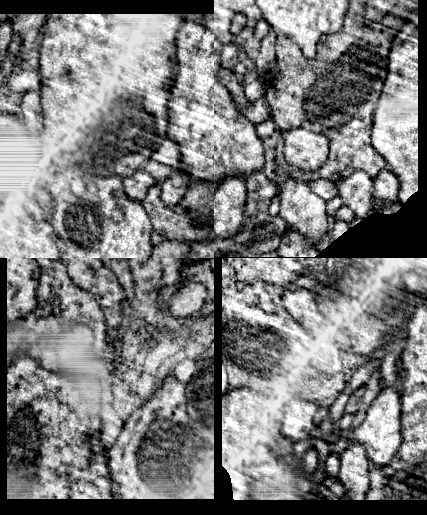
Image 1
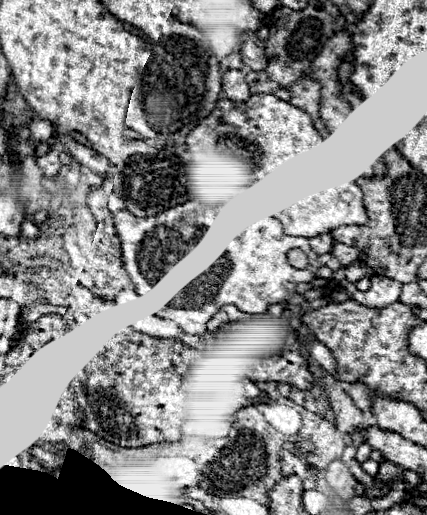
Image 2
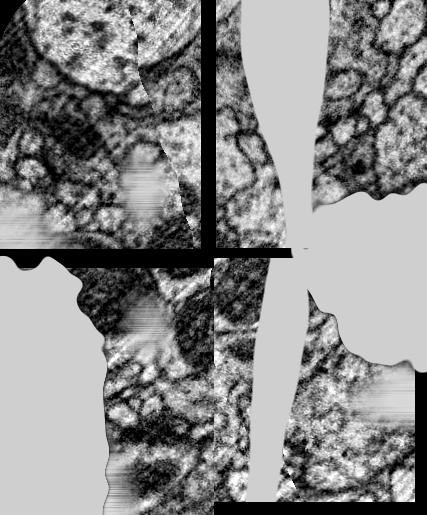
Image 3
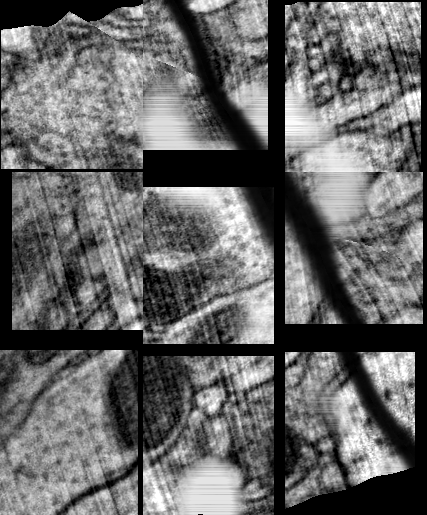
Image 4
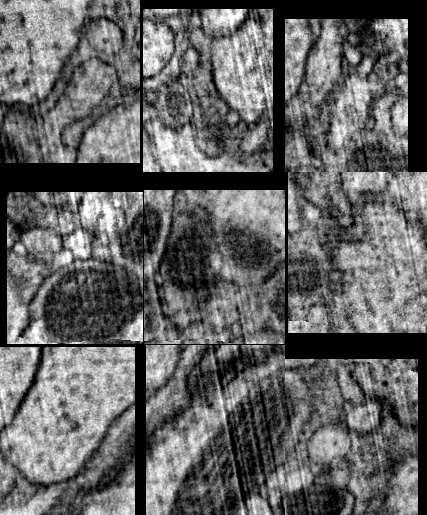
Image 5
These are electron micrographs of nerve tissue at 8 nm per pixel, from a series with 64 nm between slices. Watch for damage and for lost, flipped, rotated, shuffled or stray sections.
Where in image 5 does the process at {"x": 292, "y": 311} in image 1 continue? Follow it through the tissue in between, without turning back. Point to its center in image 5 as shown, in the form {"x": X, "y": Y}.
{"x": 362, "y": 175}

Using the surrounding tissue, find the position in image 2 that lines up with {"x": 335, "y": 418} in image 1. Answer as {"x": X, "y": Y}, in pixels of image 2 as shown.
{"x": 358, "y": 450}

